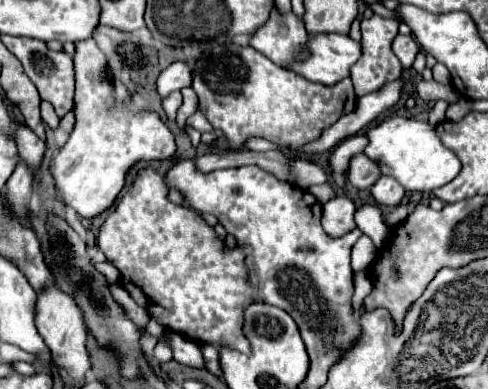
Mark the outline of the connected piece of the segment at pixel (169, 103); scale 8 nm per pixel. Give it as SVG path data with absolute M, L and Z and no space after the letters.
M174 91L162 101L162 107L164 107L164 111L166 111L166 117L170 119L170 121L174 121L176 118L176 113L178 107L182 105L182 94L180 91Z

